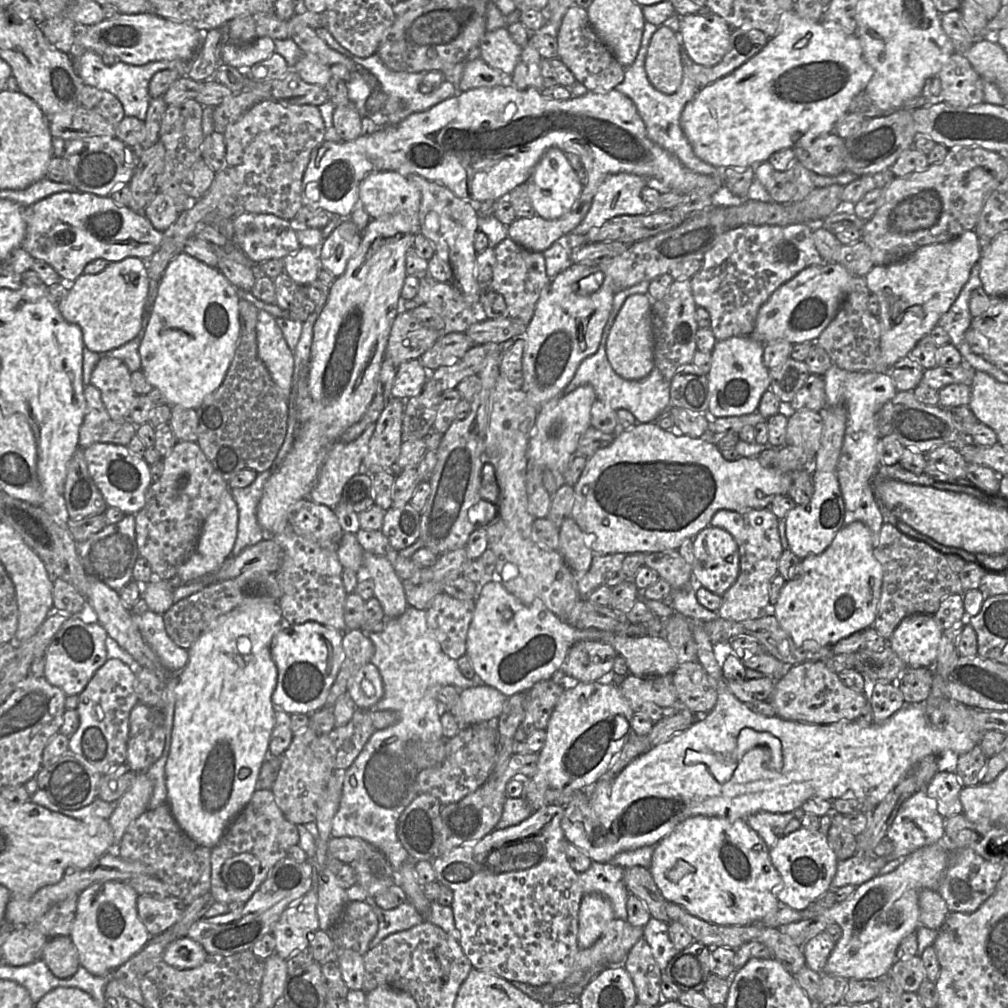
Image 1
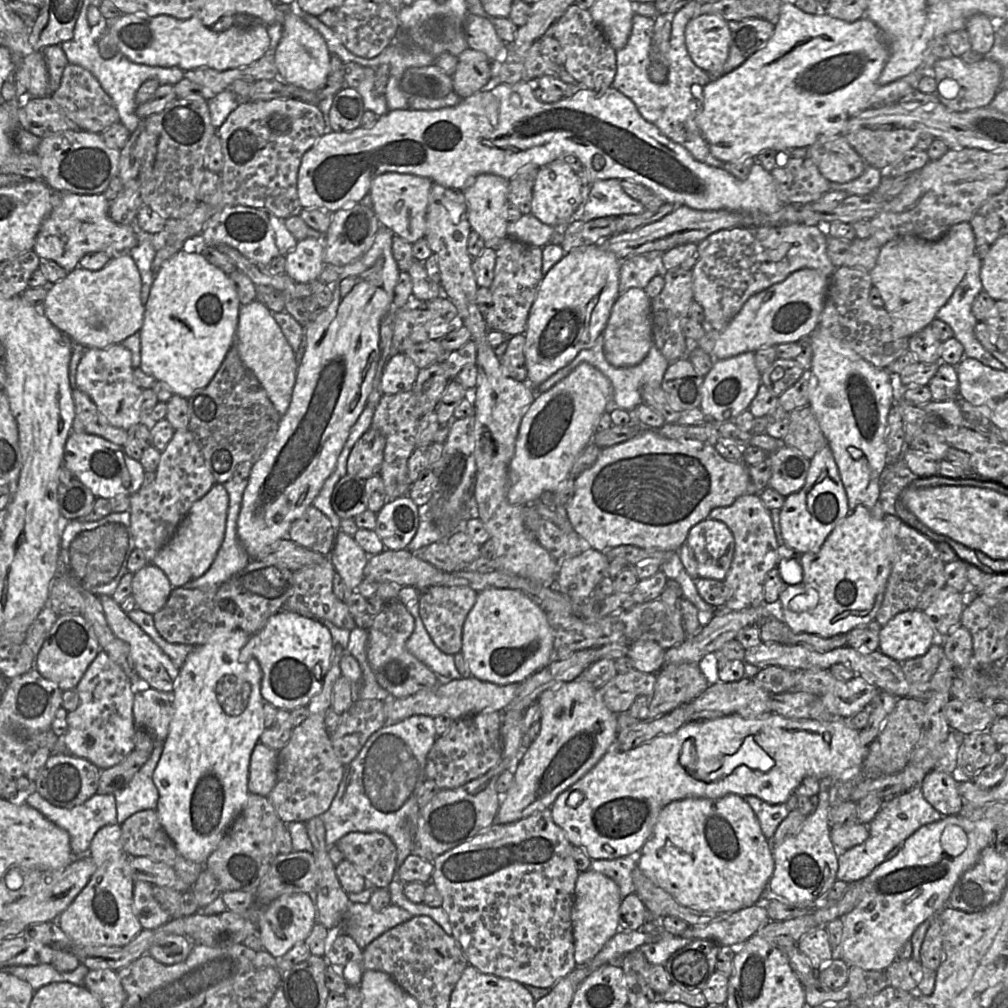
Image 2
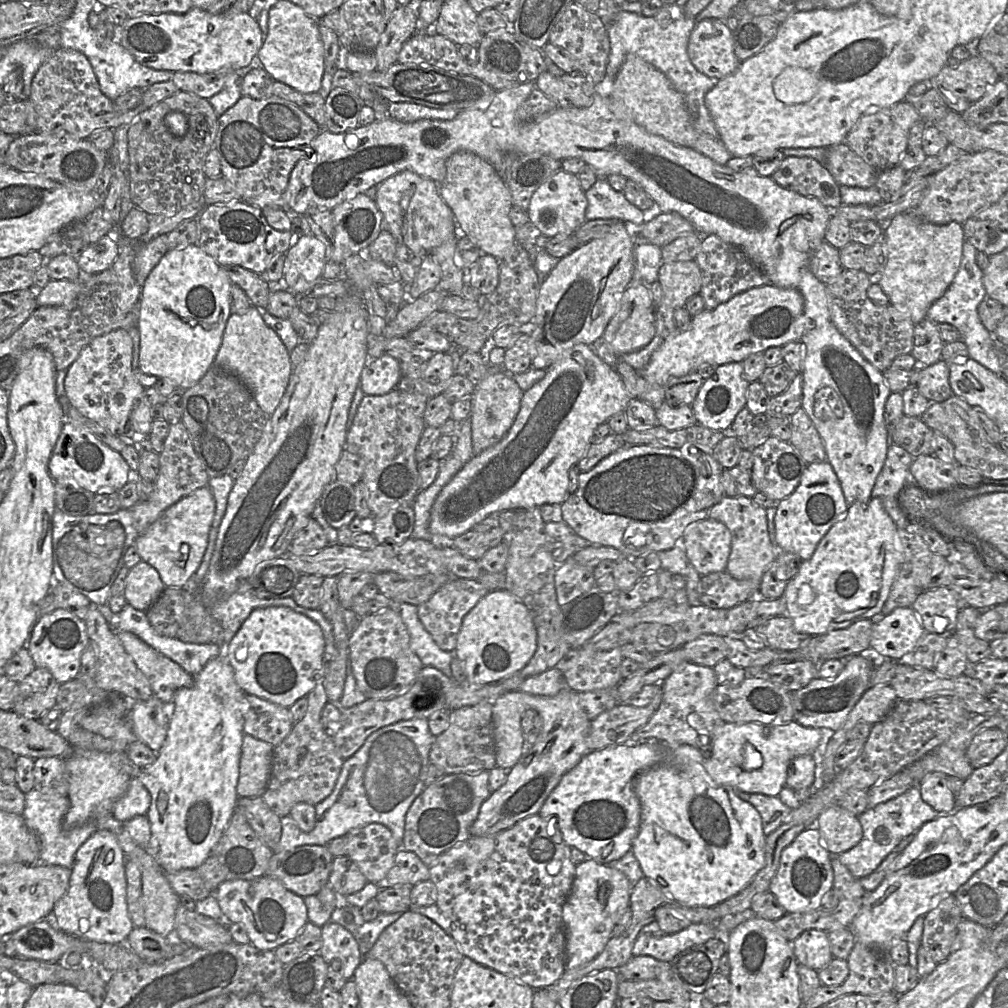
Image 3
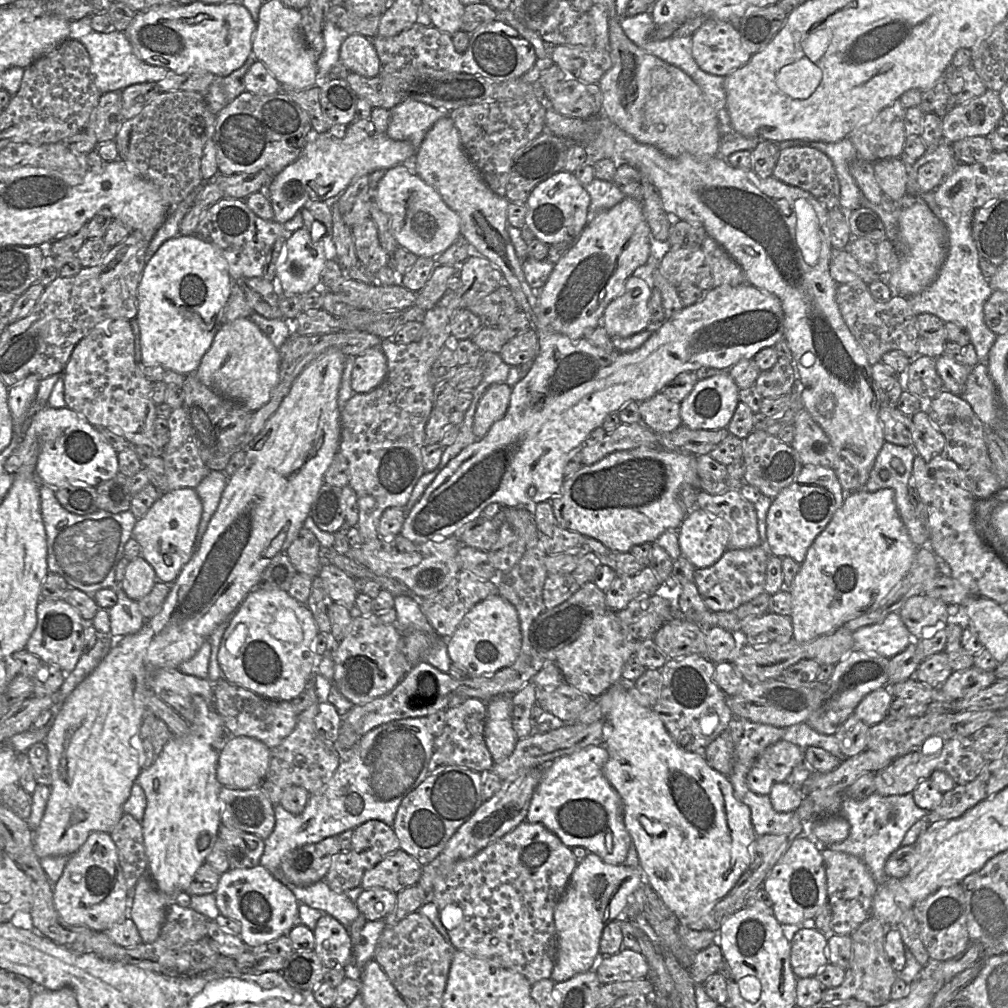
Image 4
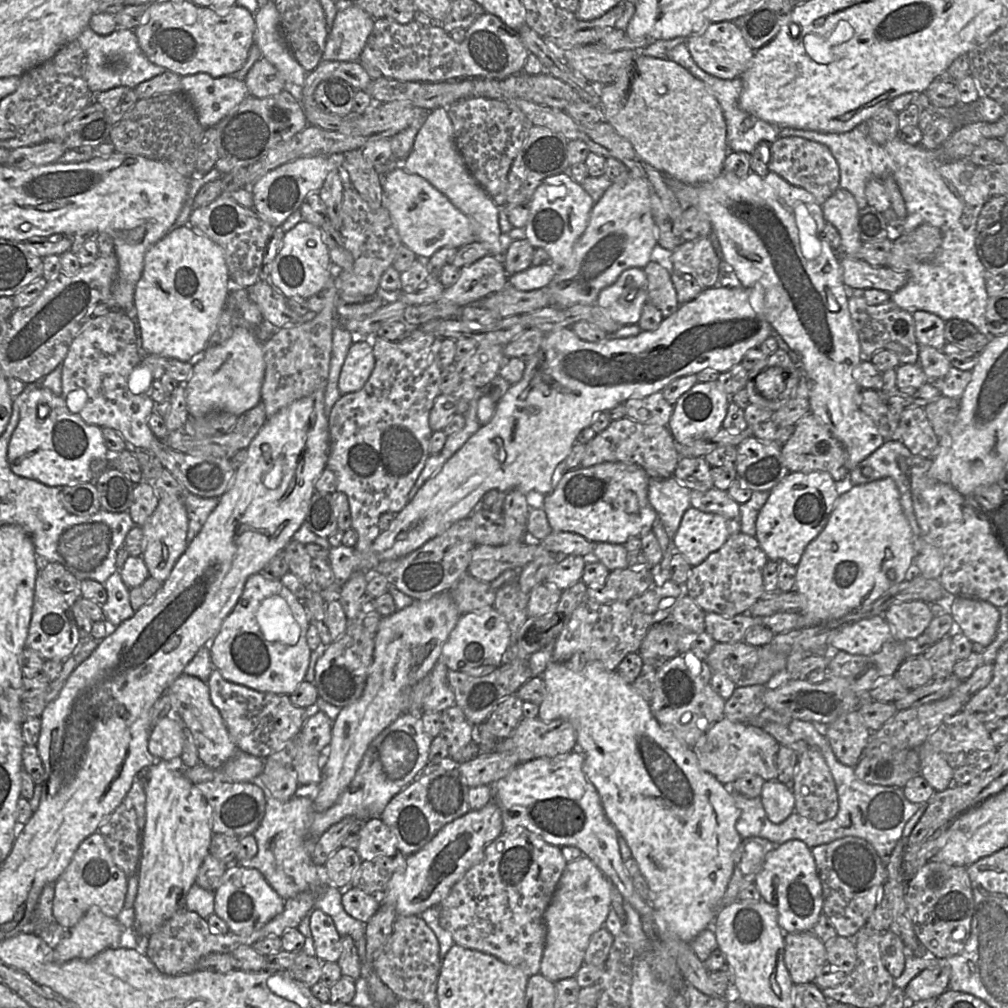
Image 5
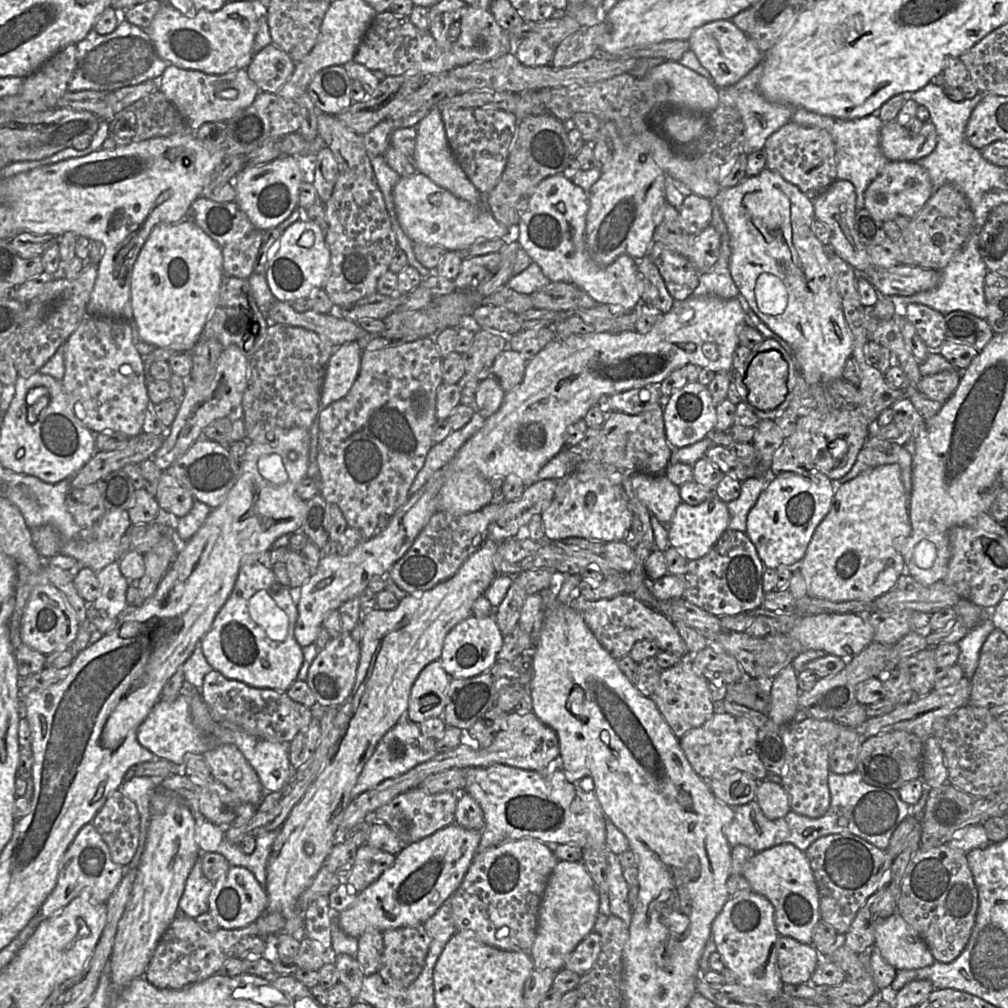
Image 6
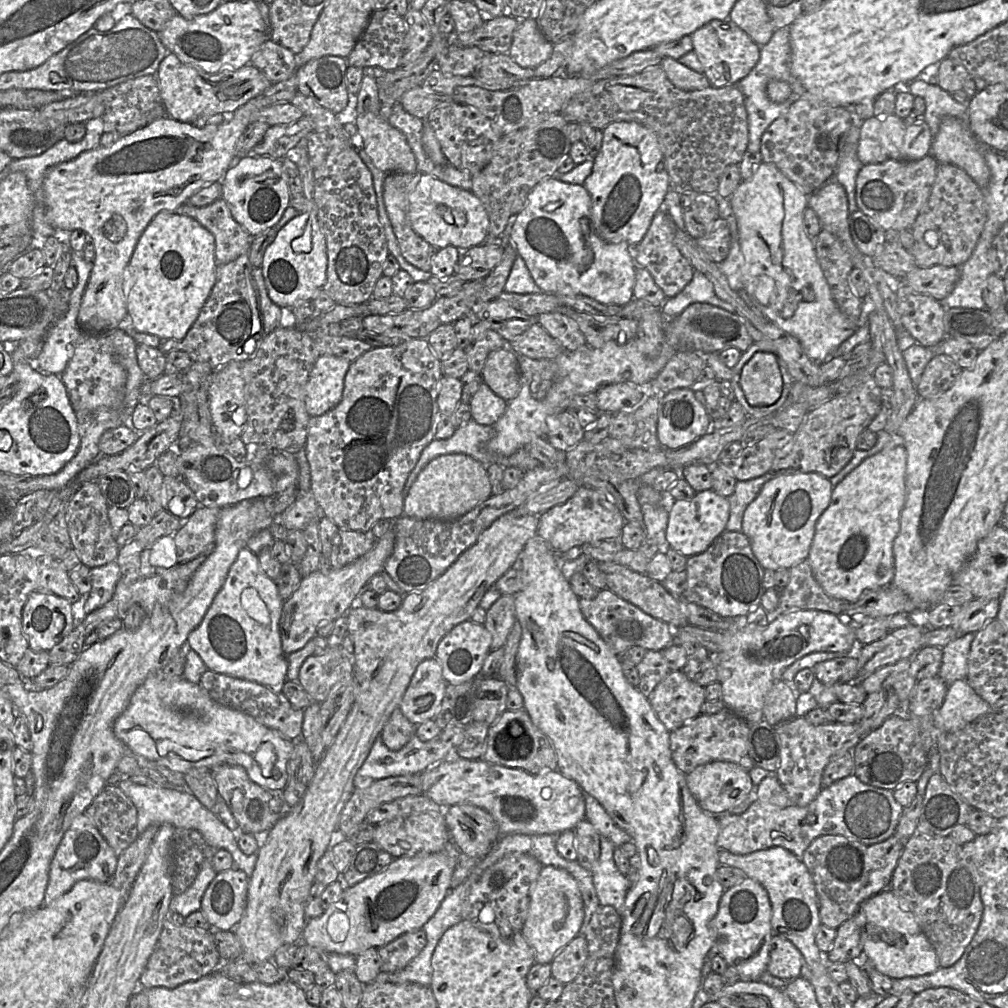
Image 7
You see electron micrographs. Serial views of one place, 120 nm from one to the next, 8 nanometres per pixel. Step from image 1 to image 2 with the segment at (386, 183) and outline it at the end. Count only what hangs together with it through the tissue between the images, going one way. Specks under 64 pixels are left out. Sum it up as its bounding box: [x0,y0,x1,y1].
[369,172,432,244]

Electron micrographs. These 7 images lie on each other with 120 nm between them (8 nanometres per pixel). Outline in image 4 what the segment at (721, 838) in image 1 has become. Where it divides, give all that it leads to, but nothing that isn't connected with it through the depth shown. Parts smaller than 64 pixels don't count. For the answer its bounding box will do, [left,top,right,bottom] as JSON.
[603,682,757,925]

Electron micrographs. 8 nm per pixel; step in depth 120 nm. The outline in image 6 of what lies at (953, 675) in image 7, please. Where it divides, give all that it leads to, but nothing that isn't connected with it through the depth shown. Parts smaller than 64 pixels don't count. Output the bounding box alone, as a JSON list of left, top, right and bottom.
[957,607,995,679]

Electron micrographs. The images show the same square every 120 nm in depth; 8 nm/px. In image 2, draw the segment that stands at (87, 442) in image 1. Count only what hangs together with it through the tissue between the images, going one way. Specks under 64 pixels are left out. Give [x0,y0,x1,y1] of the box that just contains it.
[71,389,127,446]

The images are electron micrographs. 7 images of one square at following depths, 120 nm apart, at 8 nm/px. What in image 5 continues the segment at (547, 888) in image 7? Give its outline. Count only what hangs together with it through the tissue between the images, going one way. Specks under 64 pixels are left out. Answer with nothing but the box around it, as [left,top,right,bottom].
[540,855,613,983]

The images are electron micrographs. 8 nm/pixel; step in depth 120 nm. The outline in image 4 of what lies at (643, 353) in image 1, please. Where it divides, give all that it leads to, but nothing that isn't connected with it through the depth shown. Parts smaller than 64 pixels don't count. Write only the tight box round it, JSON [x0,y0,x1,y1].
[602,275,651,338]

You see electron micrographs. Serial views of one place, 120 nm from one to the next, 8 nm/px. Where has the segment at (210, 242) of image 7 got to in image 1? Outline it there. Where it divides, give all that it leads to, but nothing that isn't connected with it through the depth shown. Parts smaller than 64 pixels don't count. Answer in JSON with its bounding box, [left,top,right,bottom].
[139,252,239,409]

